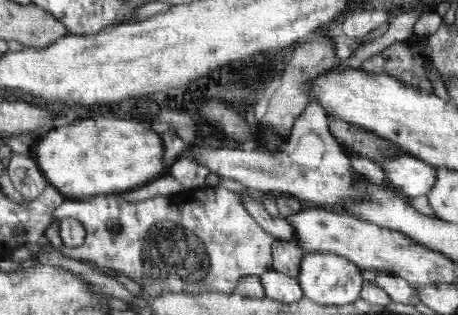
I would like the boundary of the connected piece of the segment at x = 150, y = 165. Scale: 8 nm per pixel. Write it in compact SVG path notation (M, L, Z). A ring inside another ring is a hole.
M96 117L96 118L84 118L80 121L75 121L73 124L65 125L58 128L54 128L54 131L46 132L43 138L38 139L36 142L36 150L33 151L31 157L38 164L39 170L42 175L47 179L47 183L50 183L52 187L55 187L65 199L89 199L92 196L99 196L100 194L122 194L129 190L137 189L139 186L145 185L151 181L160 178L162 175L166 175L168 171L168 165L163 162L162 157L163 145L160 132L154 130L154 127L149 125L148 120L144 117L141 120L136 118L120 119L115 117Z

